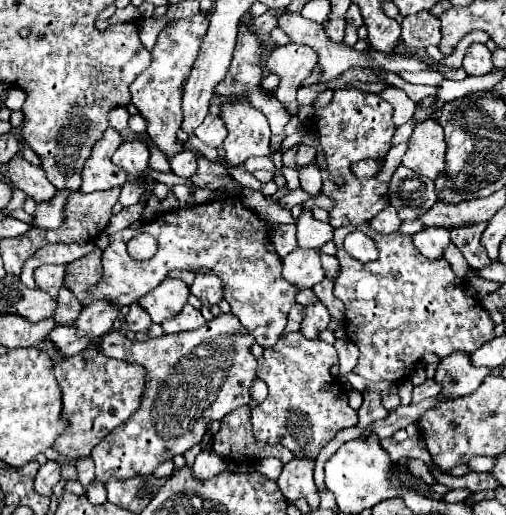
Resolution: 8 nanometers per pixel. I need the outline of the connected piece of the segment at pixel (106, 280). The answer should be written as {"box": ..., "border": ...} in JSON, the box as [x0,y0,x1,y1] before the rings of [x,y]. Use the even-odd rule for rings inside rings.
{"box":[87,197,299,349],"border":[[[227,197],[203,205],[181,207],[163,213],[137,229],[127,227],[111,233],[109,247],[101,255],[101,283],[91,287],[87,297],[91,301],[105,299],[115,307],[123,307],[153,291],[173,269],[213,273],[223,281],[225,301],[231,305],[231,313],[239,317],[243,327],[263,349],[273,347],[285,329],[287,313],[295,305],[295,295],[299,289],[281,277],[281,257],[265,251],[265,227],[267,223],[261,221],[239,199]],[[139,233],[149,233],[159,241],[157,253],[147,261],[137,261],[127,253],[129,239]]]}

